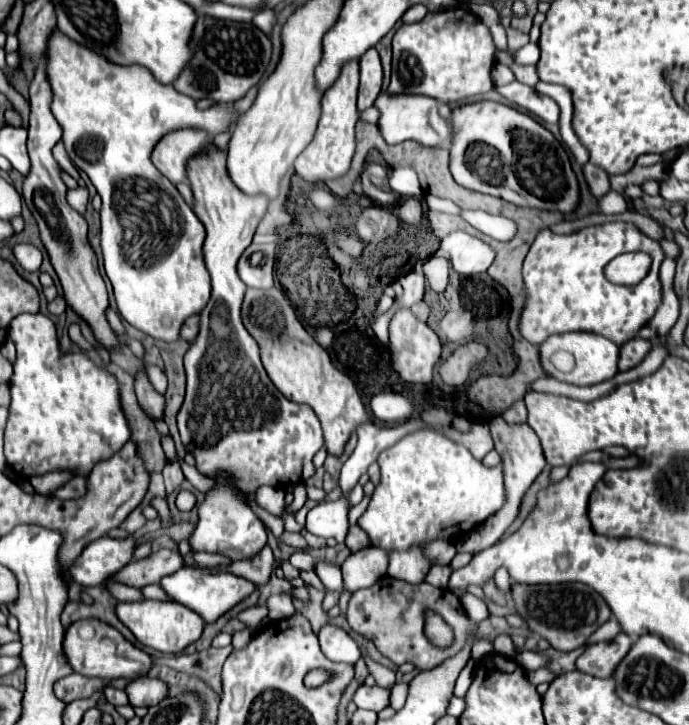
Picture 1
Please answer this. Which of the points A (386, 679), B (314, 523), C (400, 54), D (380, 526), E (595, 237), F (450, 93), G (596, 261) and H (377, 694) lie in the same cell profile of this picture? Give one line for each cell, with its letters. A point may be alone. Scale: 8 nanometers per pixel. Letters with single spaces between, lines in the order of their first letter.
A
B
C F
D
E G
H

